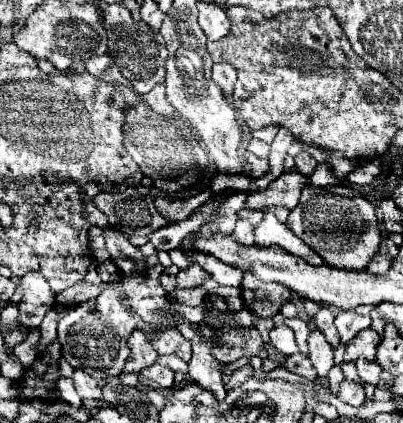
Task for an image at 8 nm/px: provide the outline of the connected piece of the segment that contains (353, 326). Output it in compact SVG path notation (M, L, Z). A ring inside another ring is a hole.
M338 311L338 315L336 315L336 329L340 333L342 345L346 345L362 329L370 327L370 323L372 323L370 317L358 315L356 311Z

